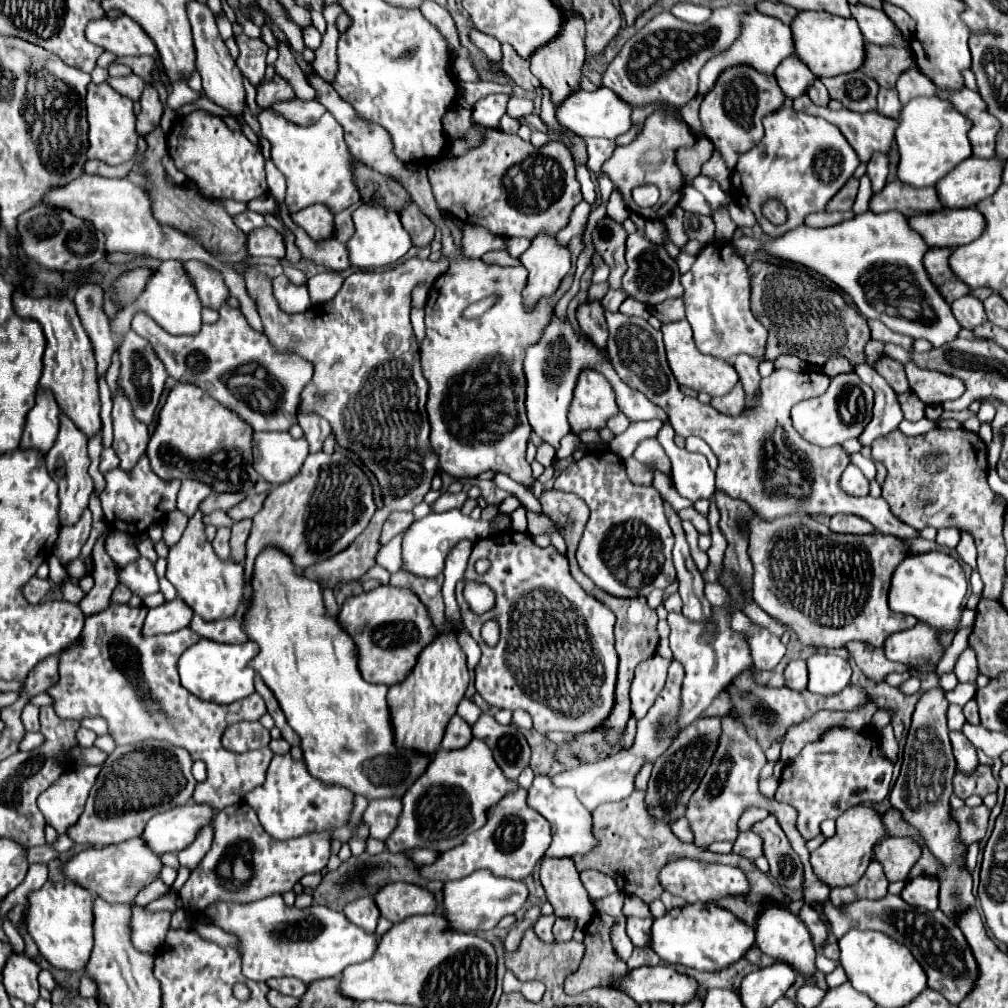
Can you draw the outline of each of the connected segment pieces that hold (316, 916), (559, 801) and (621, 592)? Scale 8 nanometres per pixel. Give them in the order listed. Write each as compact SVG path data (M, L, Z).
M278 894L244 906L222 902L210 906L206 916L210 916L222 930L234 932L240 938L238 950L242 954L242 972L246 978L260 982L292 976L310 984L315 980L340 976L344 968L372 958L378 948L378 936L360 930L342 912L318 904L306 910L294 906L286 908Z
M538 774L538 776L534 776L534 782L528 788L526 802L530 808L536 808L536 812L542 814L552 826L552 844L546 852L548 856L562 858L562 856L584 854L596 846L596 838L592 836L592 814L580 804L574 790L556 788L548 776Z
M612 450L588 452L582 460L574 460L556 478L554 488L580 496L590 508L590 518L588 518L584 536L580 540L576 558L578 558L582 572L590 576L596 586L600 586L612 596L632 598L632 596L648 596L654 588L666 588L672 580L676 580L676 570L672 564L674 538L672 538L668 520L664 516L662 496L654 486L632 484L626 476L624 462L618 454L612 454Z

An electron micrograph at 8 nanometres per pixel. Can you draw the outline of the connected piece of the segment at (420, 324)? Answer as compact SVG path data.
M412 308L410 316L412 316L412 324L414 324L414 334L416 334L418 342L422 342L422 338L424 338L424 308Z

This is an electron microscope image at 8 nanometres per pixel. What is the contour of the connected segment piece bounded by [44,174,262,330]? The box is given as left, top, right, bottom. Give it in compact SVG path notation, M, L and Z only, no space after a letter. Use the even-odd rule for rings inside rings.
M82 174L80 178L72 180L64 188L50 190L44 202L50 206L62 206L70 210L74 216L90 220L98 230L106 234L106 252L140 252L158 260L192 260L194 258L216 268L222 274L230 294L238 298L240 310L246 316L248 324L256 330L262 330L256 304L246 292L244 278L236 270L228 268L226 264L220 264L220 260L208 254L194 238L188 238L186 234L180 234L180 230L158 222L152 214L152 200L148 198L148 194L144 194L144 188L134 186L128 178L102 178L102 176Z

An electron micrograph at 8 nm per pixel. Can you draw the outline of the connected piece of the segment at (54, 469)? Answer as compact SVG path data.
M60 414L60 432L52 450L48 450L46 454L46 464L48 464L48 474L60 486L60 522L72 526L78 522L82 510L88 506L88 498L90 492L94 490L94 482L88 474L88 466L90 466L88 438L84 436L84 432L76 428L76 424L66 414Z

